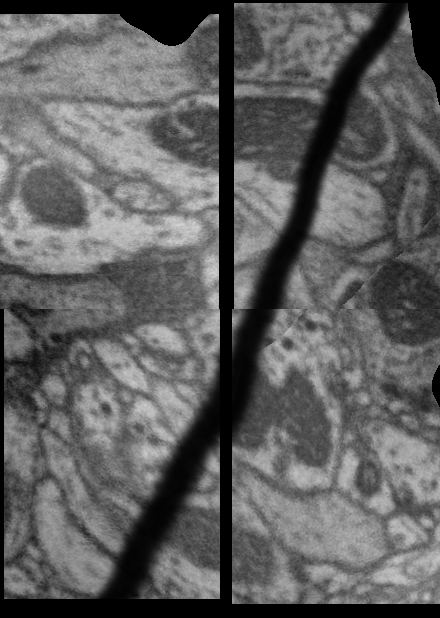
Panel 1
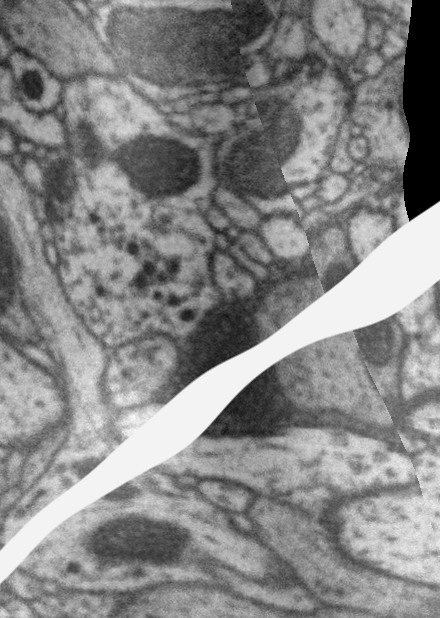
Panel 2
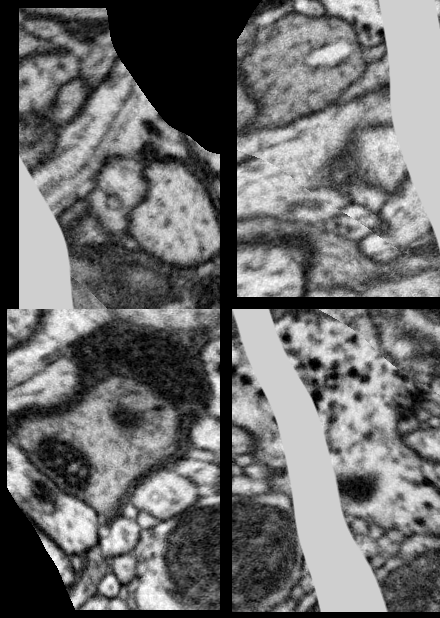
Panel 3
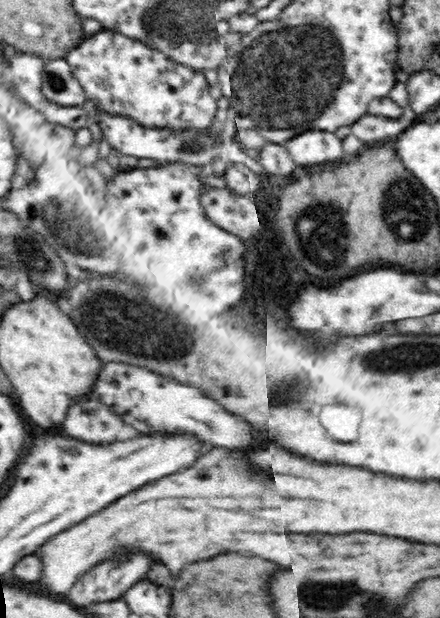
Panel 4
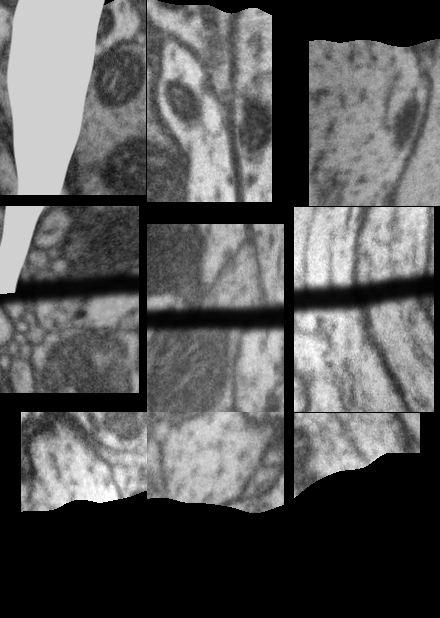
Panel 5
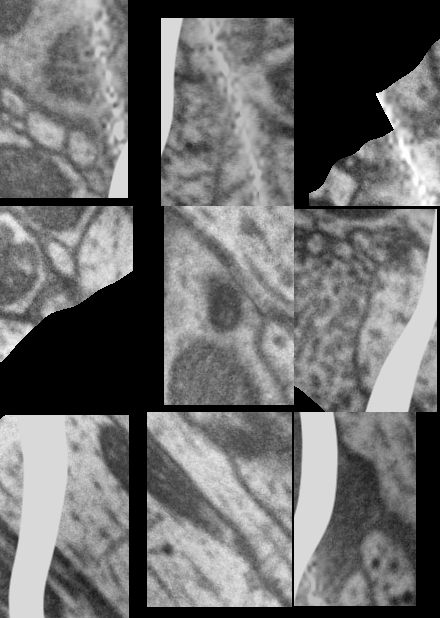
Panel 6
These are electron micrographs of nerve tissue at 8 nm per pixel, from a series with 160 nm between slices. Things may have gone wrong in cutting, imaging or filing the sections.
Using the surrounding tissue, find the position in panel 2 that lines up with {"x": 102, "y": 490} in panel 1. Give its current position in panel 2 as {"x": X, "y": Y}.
{"x": 321, "y": 121}

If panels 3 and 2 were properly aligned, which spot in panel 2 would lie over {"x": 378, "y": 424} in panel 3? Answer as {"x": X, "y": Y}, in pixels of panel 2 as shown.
{"x": 106, "y": 188}

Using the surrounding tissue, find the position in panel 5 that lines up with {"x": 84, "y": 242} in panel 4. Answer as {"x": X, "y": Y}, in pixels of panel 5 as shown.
{"x": 121, "y": 374}

